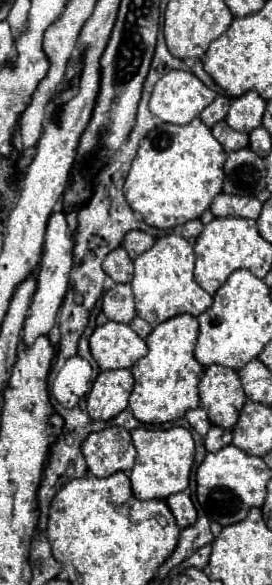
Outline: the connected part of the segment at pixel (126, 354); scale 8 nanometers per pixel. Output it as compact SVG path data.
M107 322L99 326L91 340L91 354L101 370L131 368L147 354L147 344L127 324Z

